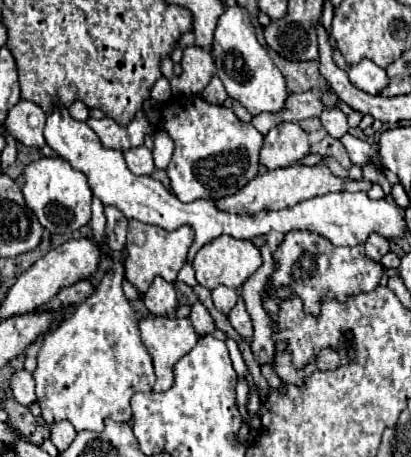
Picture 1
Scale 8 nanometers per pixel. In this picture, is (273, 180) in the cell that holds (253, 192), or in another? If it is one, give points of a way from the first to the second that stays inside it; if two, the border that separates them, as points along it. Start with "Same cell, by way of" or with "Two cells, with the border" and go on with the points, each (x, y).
Same cell, by way of (260, 184)

